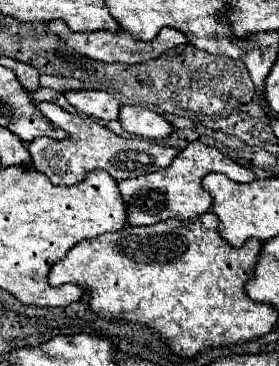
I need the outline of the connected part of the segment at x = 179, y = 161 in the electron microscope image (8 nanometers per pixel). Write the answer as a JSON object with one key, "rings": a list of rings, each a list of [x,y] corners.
{"rings":[[[193,141],[173,159],[169,169],[159,169],[151,175],[137,177],[137,179],[125,179],[119,183],[123,201],[127,205],[129,223],[131,225],[153,225],[159,221],[167,221],[171,217],[177,217],[179,221],[191,221],[197,215],[207,213],[211,207],[211,195],[209,191],[203,189],[201,179],[211,171],[225,173],[229,179],[237,183],[249,183],[255,179],[255,173],[249,167],[243,167],[241,163],[229,159],[215,147],[203,145],[201,141]]]}

